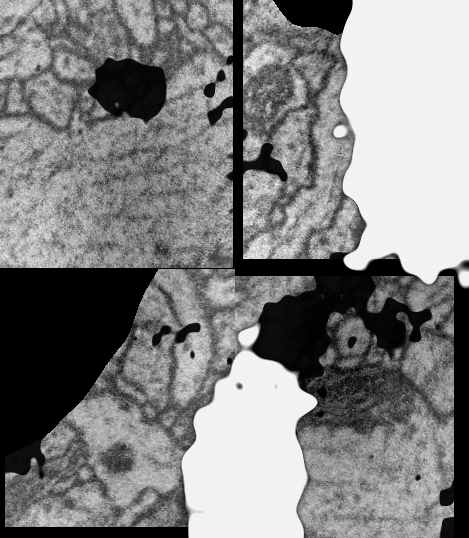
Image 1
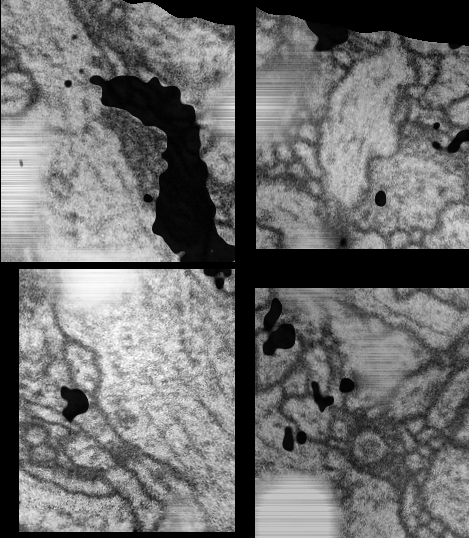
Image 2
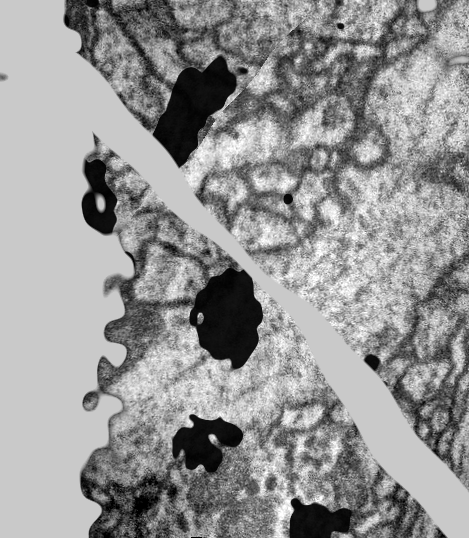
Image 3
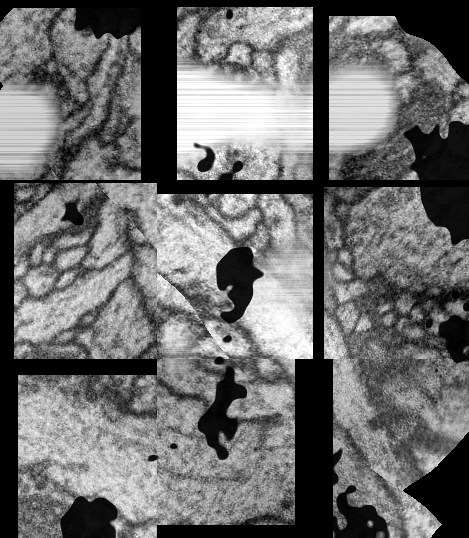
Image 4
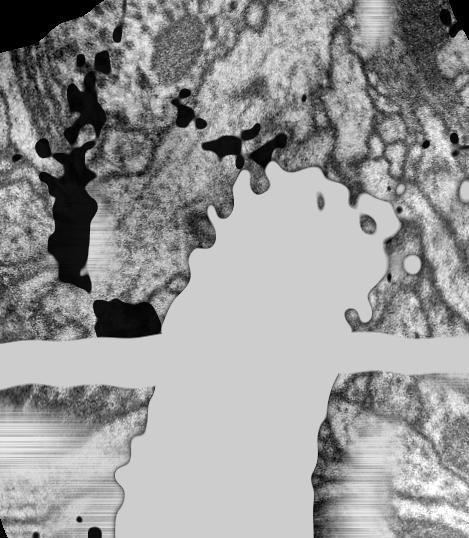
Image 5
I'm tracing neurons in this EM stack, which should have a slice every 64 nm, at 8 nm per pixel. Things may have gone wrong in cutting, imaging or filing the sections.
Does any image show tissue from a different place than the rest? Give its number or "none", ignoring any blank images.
none

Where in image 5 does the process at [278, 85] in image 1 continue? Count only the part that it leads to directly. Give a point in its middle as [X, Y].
[458, 429]

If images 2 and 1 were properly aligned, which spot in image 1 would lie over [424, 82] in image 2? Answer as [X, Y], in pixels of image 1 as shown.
[139, 406]

